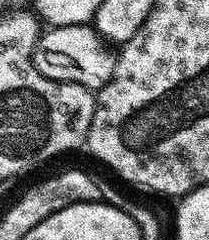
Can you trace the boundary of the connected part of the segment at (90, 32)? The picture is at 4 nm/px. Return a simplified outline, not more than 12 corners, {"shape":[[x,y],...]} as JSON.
{"shape":[[92,24],[49,27],[33,65],[50,83],[96,91],[117,62]]}

